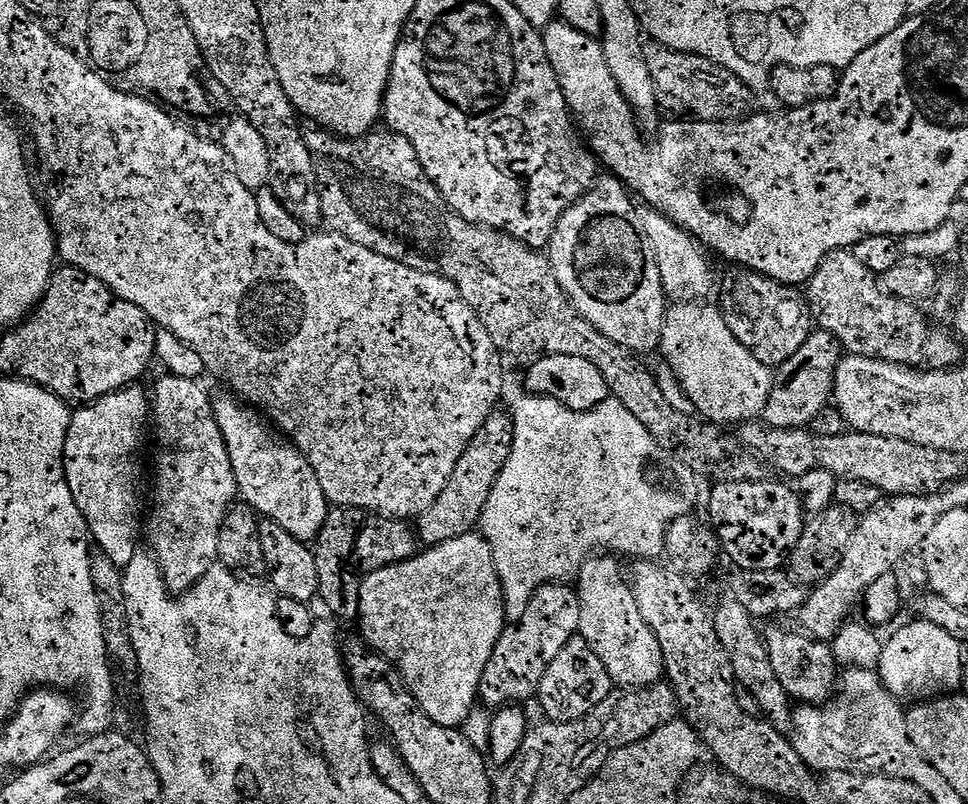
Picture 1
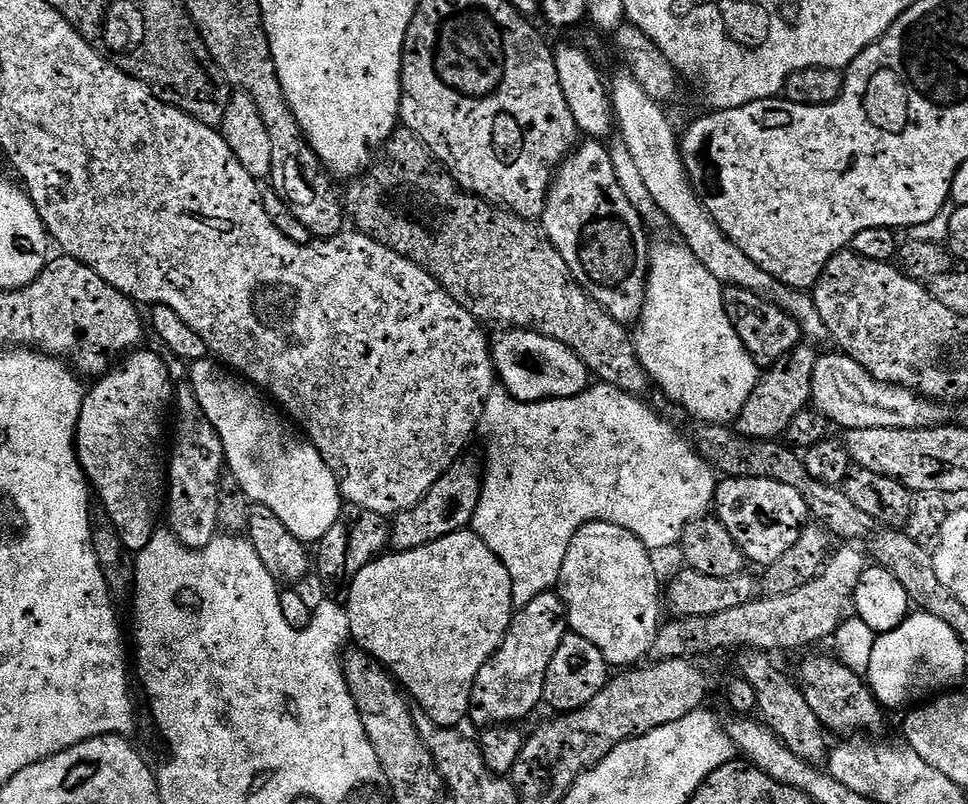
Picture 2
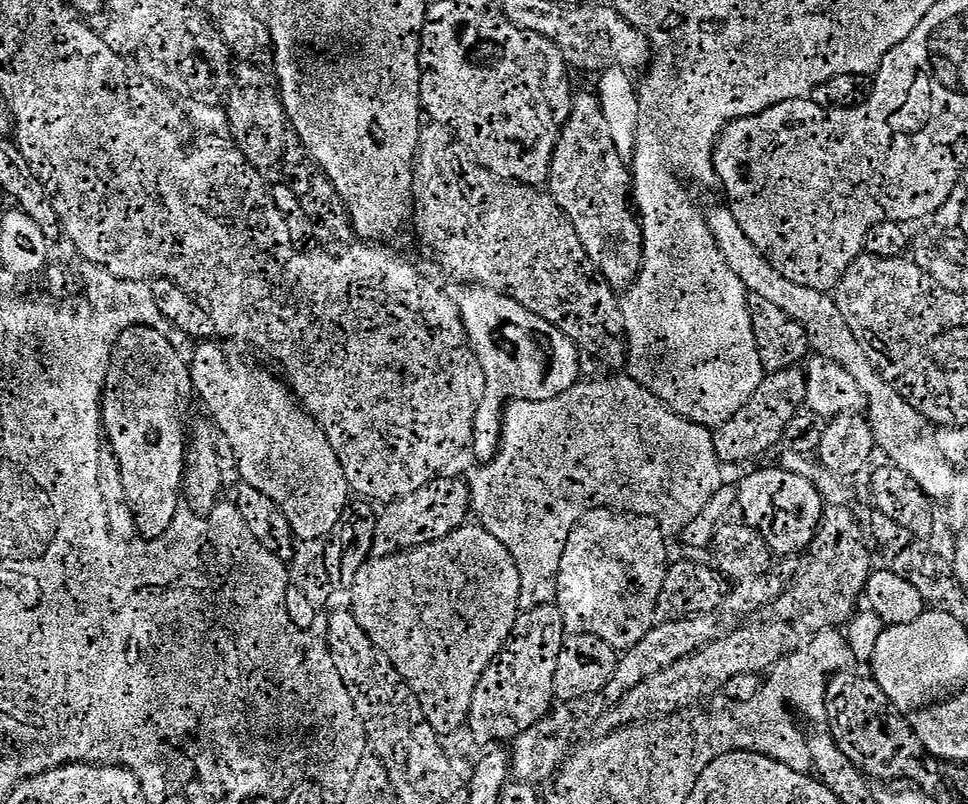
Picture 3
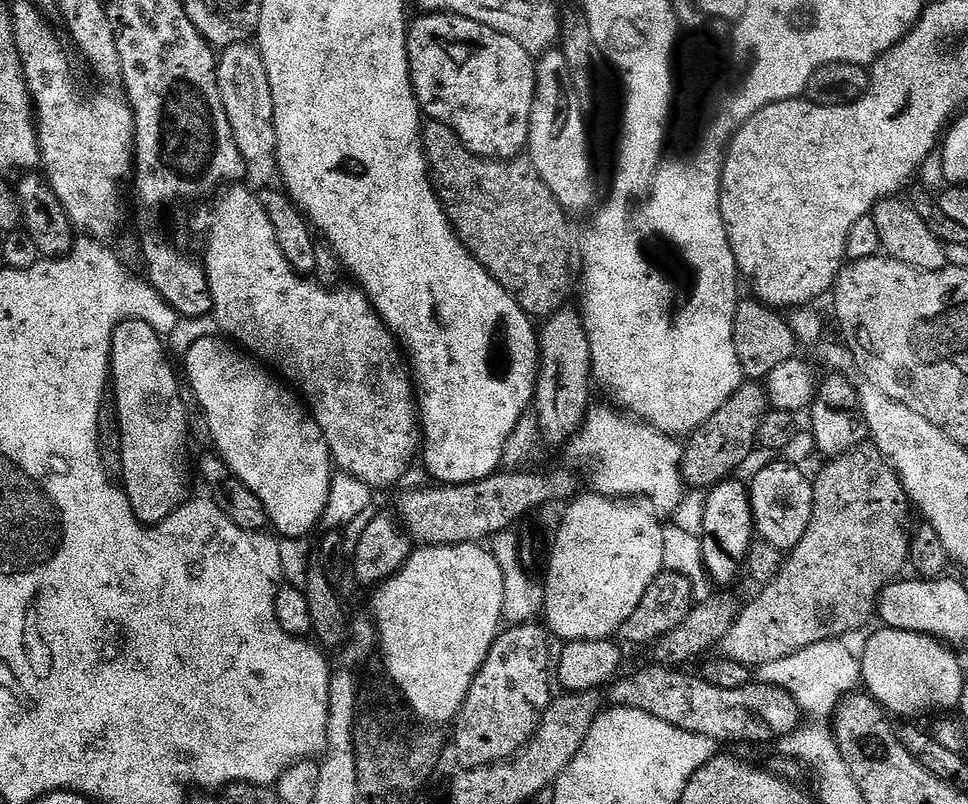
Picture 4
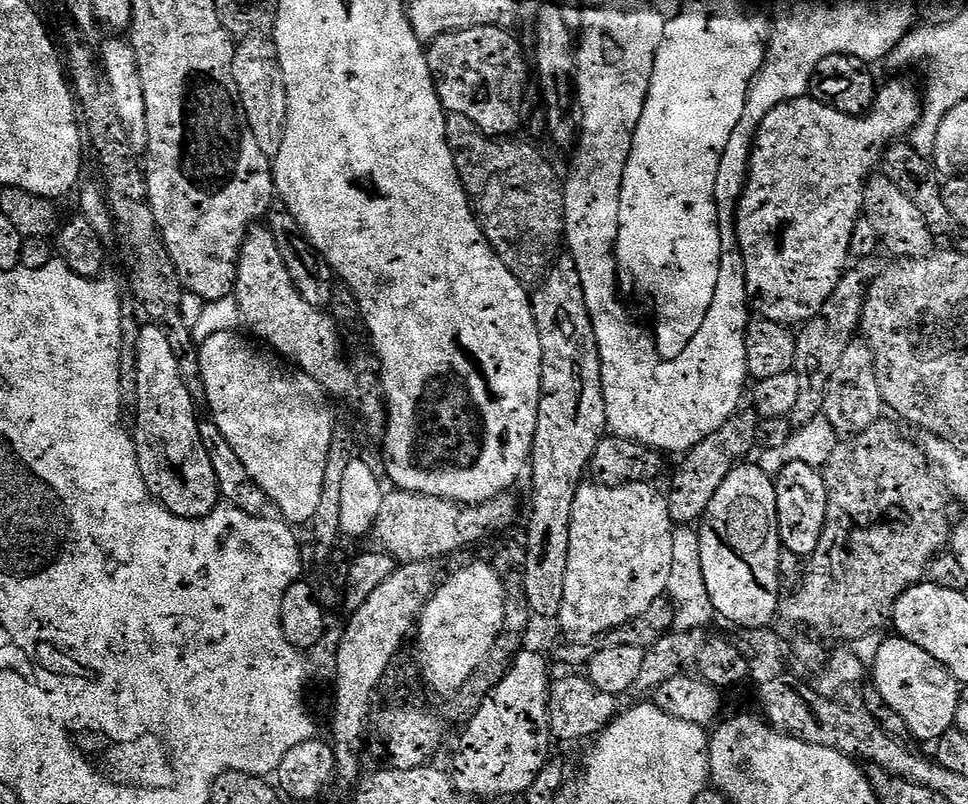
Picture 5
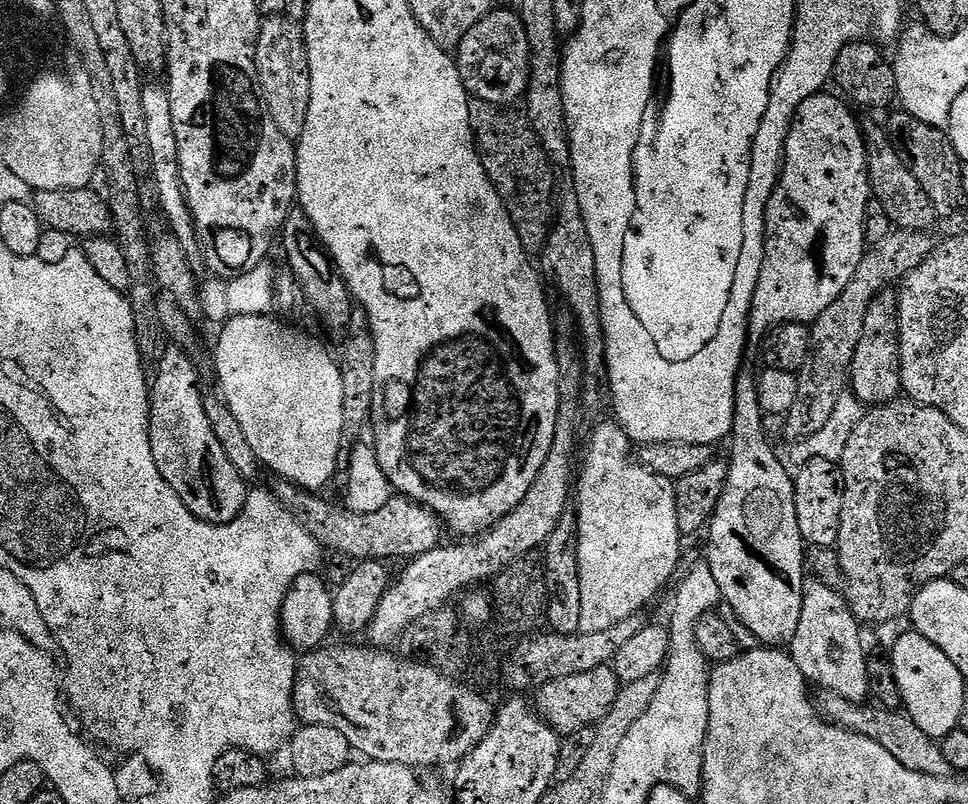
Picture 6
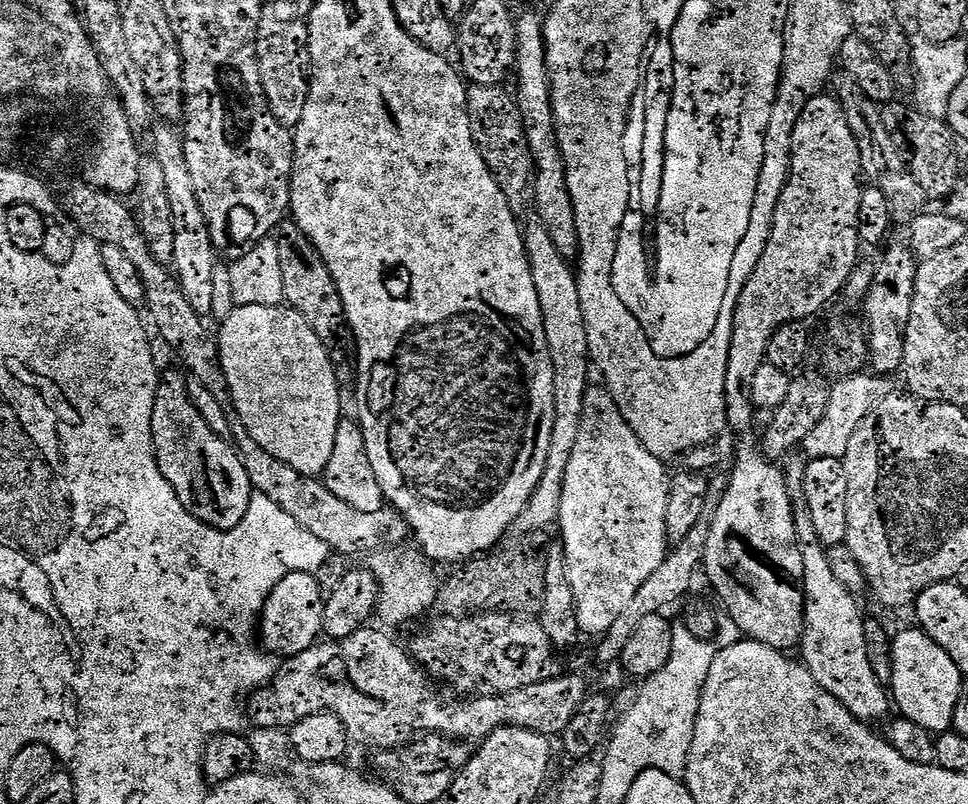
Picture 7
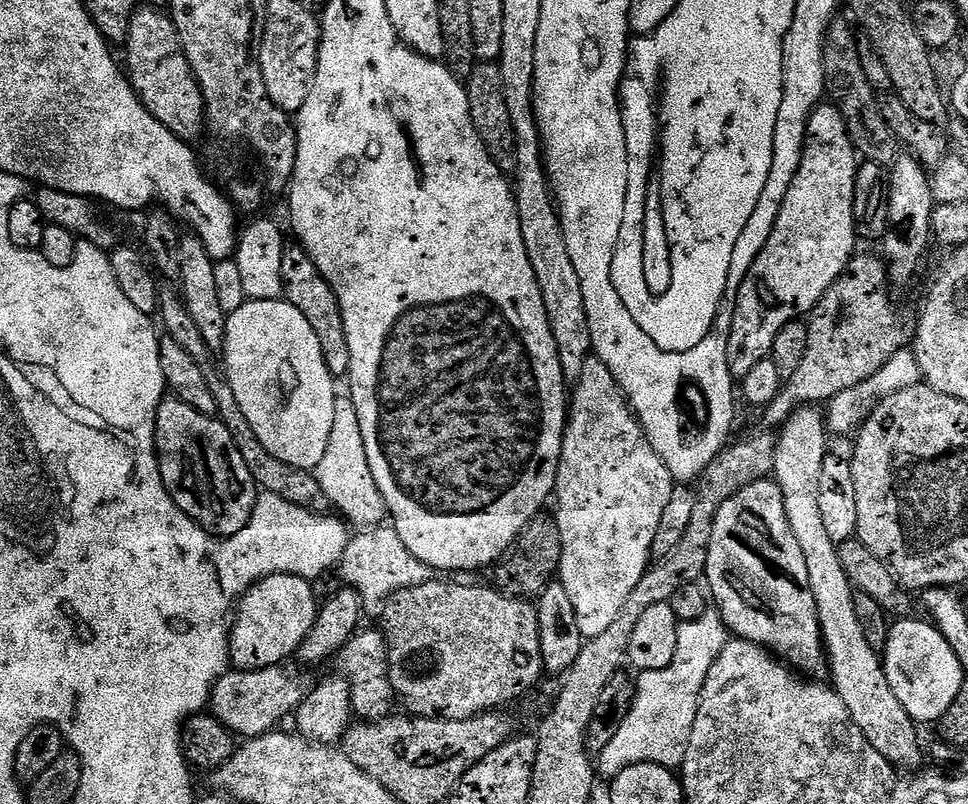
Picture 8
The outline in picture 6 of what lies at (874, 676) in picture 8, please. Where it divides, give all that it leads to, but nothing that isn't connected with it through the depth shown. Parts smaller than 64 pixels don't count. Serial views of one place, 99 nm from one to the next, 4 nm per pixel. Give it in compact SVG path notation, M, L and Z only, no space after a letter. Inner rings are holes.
M805 579L802 614L790 641L790 655L809 685L817 684L825 693L863 704L869 699L869 694L866 651L860 641L861 625L849 611L843 595L828 584L831 583L823 579Z

